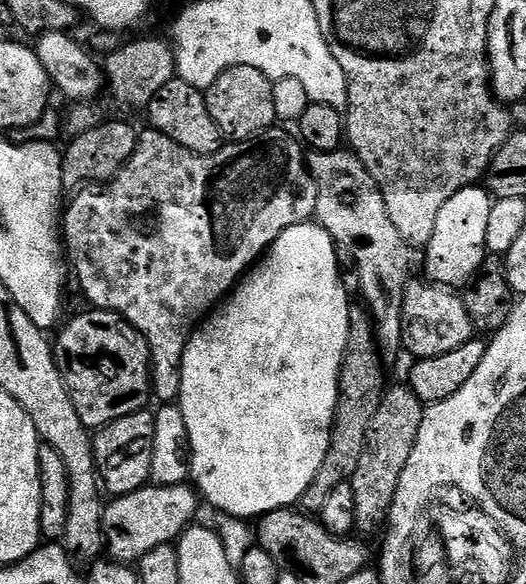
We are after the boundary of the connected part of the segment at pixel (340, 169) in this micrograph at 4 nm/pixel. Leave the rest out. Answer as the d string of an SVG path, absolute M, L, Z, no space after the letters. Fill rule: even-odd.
M348 149L322 153L313 151L306 159L308 171L318 189L315 222L330 233L337 248L352 258L356 279L360 282L363 306L368 308L380 358L392 365L402 355L402 301L410 282L408 270L412 267L413 248L398 233L394 221L386 213L386 201L380 186L370 177L366 165Z

